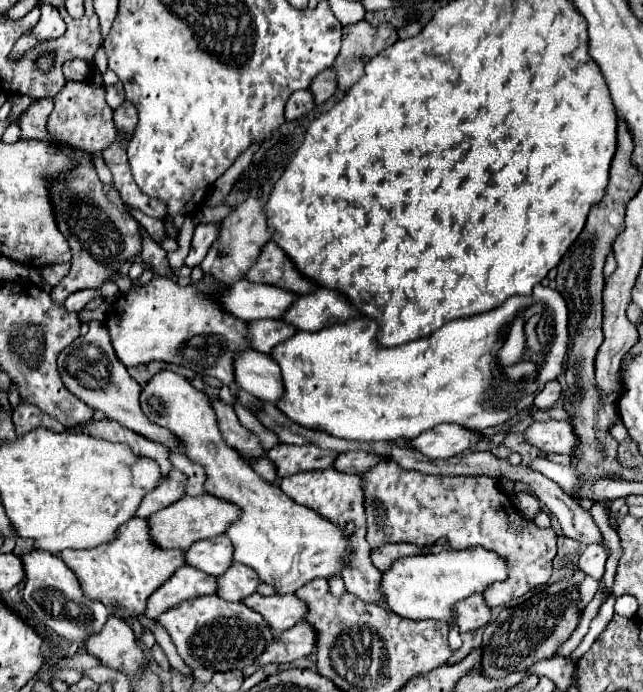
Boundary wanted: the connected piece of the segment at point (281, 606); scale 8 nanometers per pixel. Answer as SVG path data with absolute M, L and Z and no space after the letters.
M250 594L242 600L250 610L258 612L266 624L274 632L288 630L296 622L302 620L302 614L306 614L306 606L302 606L302 600L294 594L272 594L272 596L260 596Z

